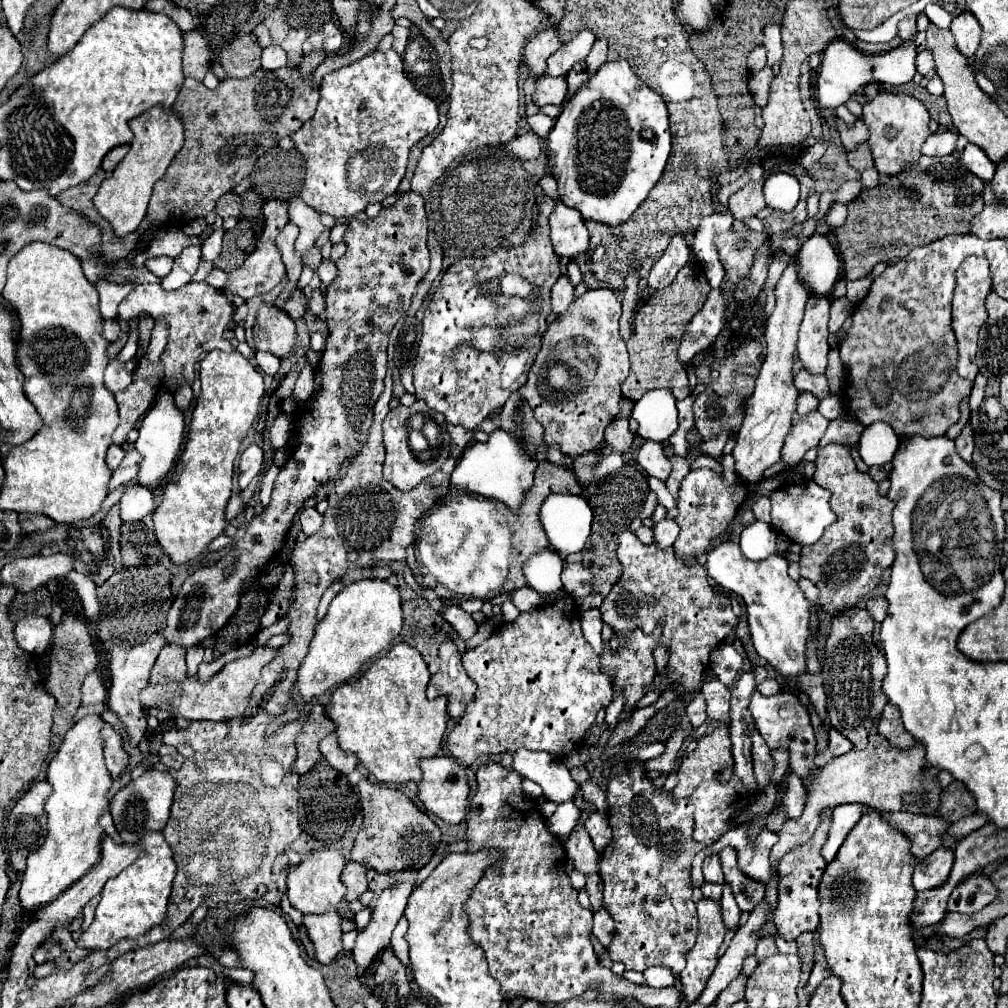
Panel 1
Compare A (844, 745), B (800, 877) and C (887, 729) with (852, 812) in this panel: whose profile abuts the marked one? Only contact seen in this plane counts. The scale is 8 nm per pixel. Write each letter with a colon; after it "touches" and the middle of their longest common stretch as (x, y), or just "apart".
A: apart
B: touches (824, 842)
C: apart

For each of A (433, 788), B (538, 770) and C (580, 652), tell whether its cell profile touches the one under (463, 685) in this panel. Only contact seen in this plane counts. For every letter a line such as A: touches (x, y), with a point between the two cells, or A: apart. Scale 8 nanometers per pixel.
A: apart
B: apart
C: touches (473, 682)

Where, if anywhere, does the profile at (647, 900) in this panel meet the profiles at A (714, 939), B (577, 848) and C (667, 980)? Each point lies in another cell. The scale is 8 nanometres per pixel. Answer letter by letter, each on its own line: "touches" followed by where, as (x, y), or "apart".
A: touches (694, 940)
B: touches (599, 864)
C: touches (663, 966)

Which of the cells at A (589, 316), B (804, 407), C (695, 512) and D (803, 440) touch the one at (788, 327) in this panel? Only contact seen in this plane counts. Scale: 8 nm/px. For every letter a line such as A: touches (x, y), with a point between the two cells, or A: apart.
A: apart
B: touches (797, 403)
C: touches (735, 469)
D: touches (785, 439)

